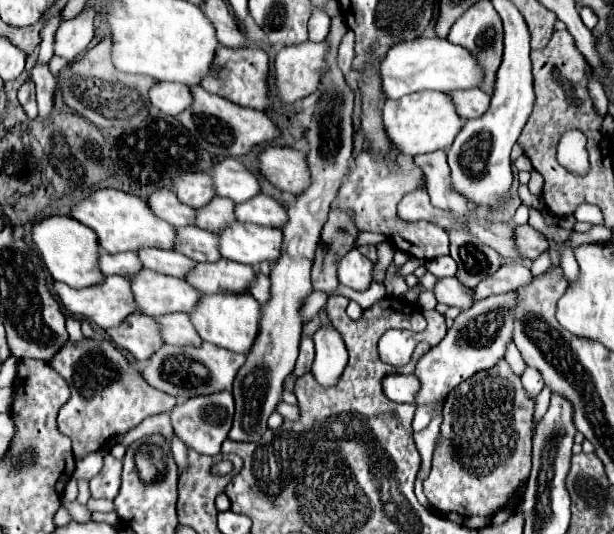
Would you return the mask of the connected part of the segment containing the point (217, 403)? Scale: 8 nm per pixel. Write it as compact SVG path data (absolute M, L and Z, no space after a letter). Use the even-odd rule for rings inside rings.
M222 390L210 396L196 396L186 400L184 404L178 404L172 412L172 426L174 432L184 440L186 446L192 446L200 454L216 456L220 454L222 442L228 438L228 432L232 428L232 416L234 416L234 398L230 390Z

